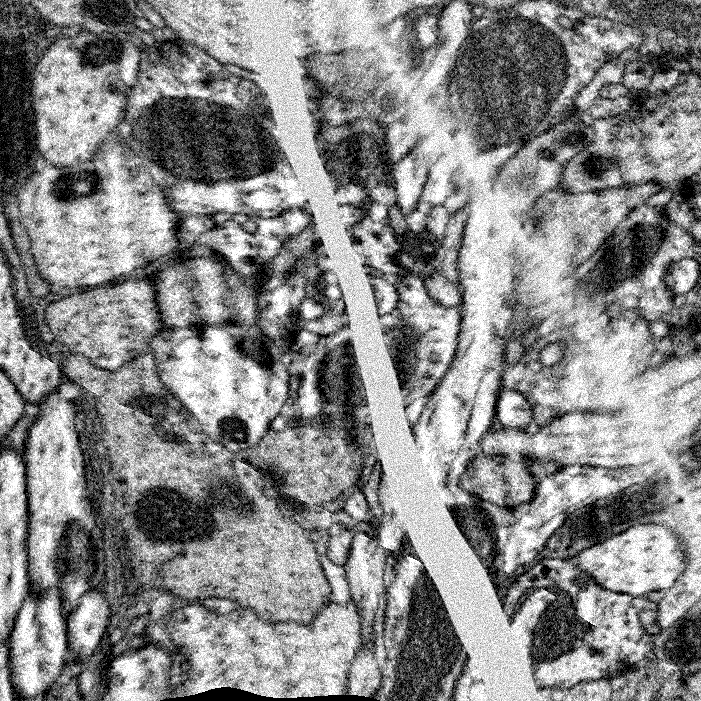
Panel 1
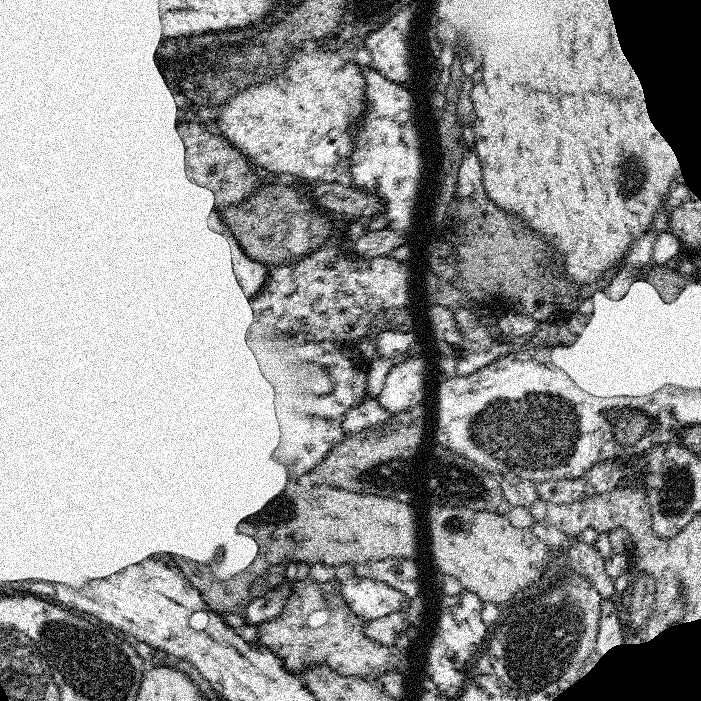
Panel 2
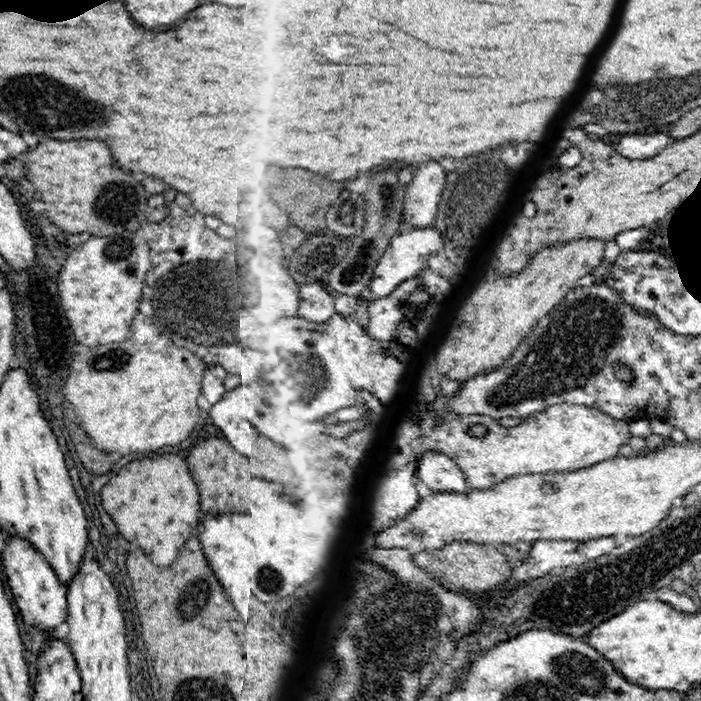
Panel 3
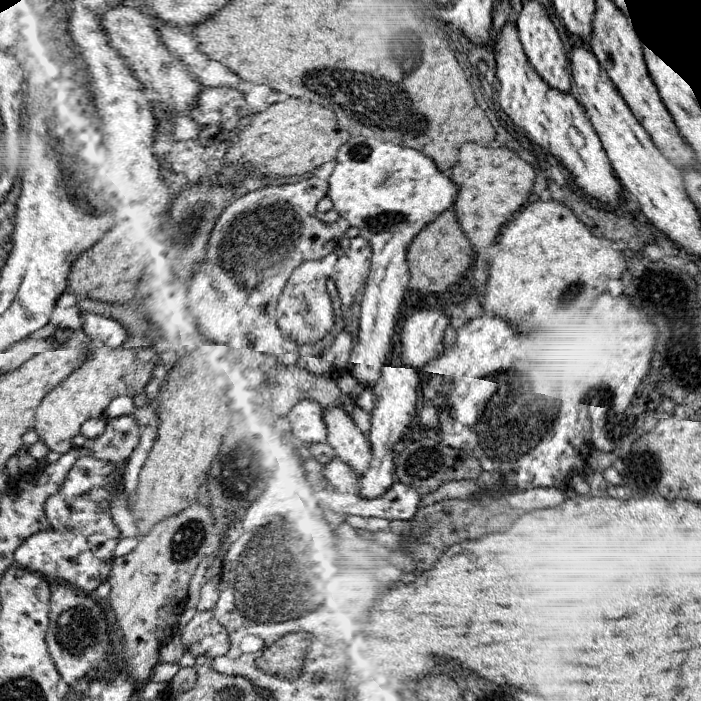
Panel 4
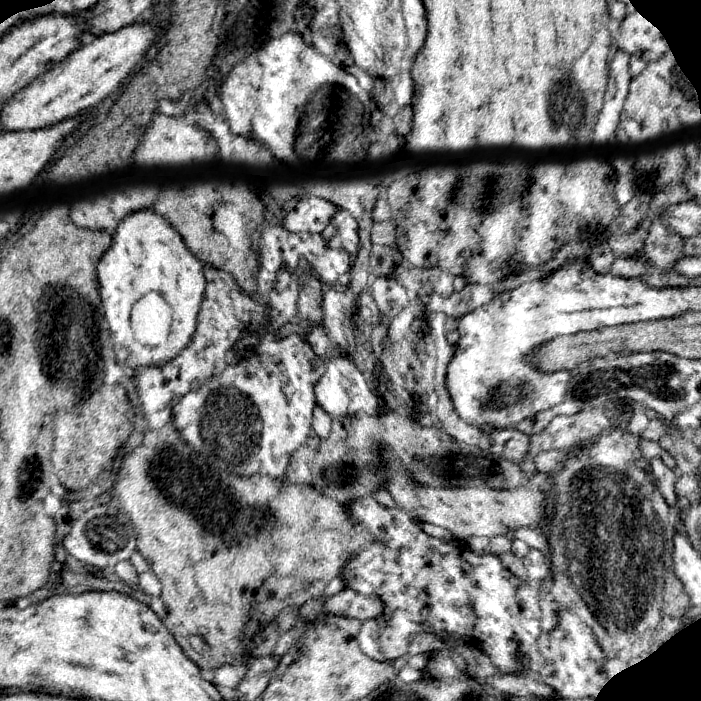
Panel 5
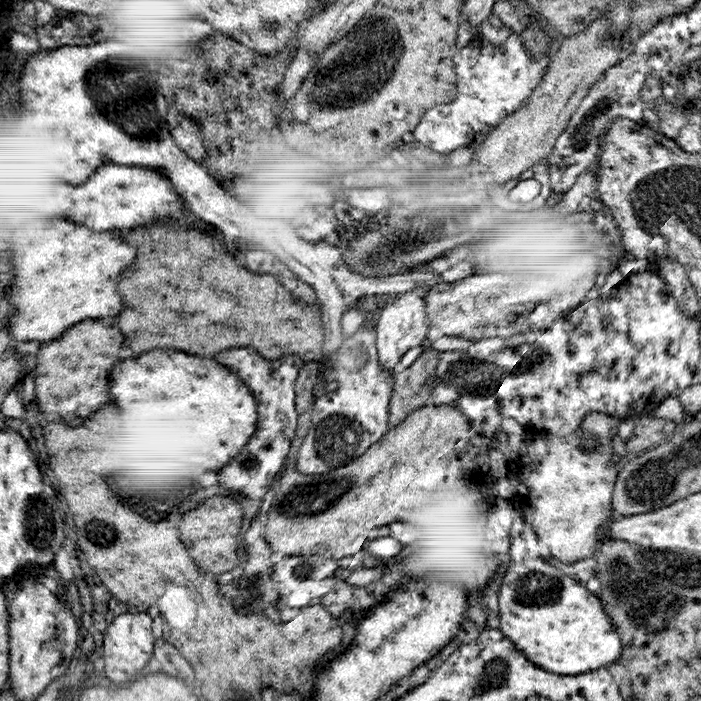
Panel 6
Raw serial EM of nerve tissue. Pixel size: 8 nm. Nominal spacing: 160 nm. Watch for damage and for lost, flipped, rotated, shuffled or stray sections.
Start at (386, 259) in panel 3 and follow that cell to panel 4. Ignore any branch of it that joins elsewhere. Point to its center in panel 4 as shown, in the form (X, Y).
(349, 443)

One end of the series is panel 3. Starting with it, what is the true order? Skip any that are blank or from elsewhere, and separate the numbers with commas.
3, 1, 4, 2, 5, 6

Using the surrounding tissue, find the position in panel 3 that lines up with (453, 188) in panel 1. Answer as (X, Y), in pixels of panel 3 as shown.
(416, 306)

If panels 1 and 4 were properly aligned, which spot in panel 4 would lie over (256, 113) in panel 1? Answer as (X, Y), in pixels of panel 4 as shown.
(498, 477)

